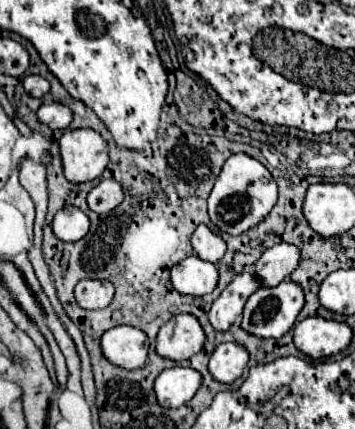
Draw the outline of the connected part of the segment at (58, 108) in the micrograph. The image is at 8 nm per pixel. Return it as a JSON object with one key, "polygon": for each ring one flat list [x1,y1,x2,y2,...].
{"polygon":[[49,103,49,105,41,105,37,111,37,117,41,123,49,125,53,131,55,129,67,129,69,123,73,121,73,113,67,105,63,103]]}

